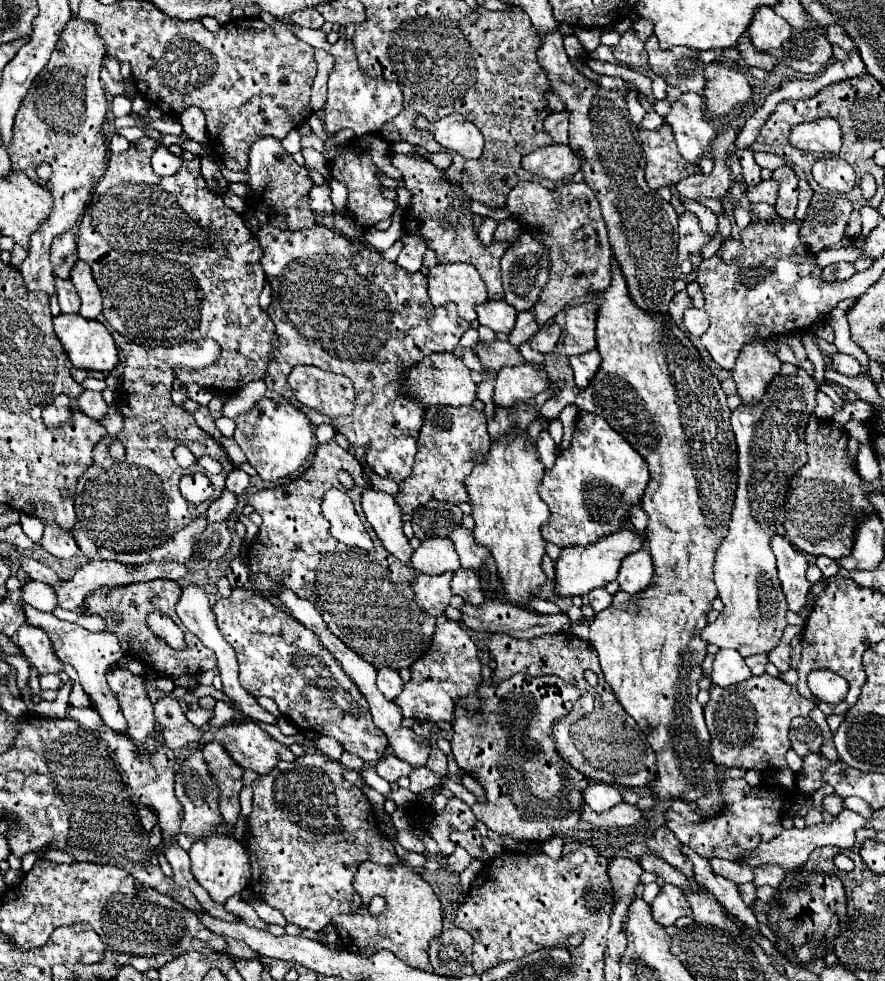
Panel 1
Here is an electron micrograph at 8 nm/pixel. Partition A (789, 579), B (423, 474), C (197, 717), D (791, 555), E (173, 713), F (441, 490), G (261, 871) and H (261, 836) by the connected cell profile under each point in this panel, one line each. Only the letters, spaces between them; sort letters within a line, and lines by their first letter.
A D
B F
C
E
G H

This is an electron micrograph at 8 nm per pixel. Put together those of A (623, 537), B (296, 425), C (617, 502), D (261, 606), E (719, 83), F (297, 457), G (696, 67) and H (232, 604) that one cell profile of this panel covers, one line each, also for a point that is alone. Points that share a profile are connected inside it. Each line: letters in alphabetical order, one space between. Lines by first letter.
A
B F
C
D H
E
G

